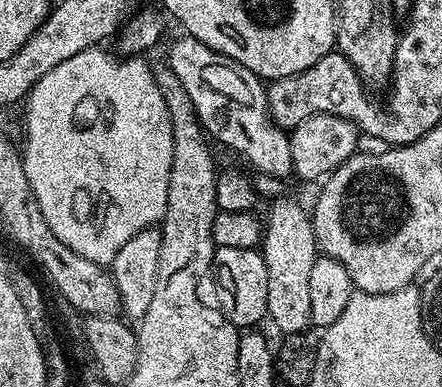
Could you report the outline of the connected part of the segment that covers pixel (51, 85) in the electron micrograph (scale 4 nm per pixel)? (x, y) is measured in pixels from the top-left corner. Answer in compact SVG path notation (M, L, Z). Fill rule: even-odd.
M137 59L125 69L125 73L81 73L78 77L57 77L61 75L50 75L39 79L39 83L35 83L35 87L30 91L27 100L24 102L25 108L25 149L23 145L23 160L25 163L25 174L31 183L31 191L35 195L35 199L39 203L39 211L43 211L43 219L47 219L47 227L51 227L51 231L56 235L63 244L71 247L71 251L75 251L75 255L83 255L83 259L91 259L91 263L102 267L112 266L115 255L119 251L119 247L123 247L123 243L127 243L127 239L131 239L135 235L139 235L139 231L144 229L152 229L160 222L165 215L167 207L167 187L169 186L169 176L171 175L171 155L173 154L173 140L171 139L171 119L169 118L169 108L167 103L163 103L163 95L159 95L159 87L155 87L155 79L151 75L149 65L144 60Z

